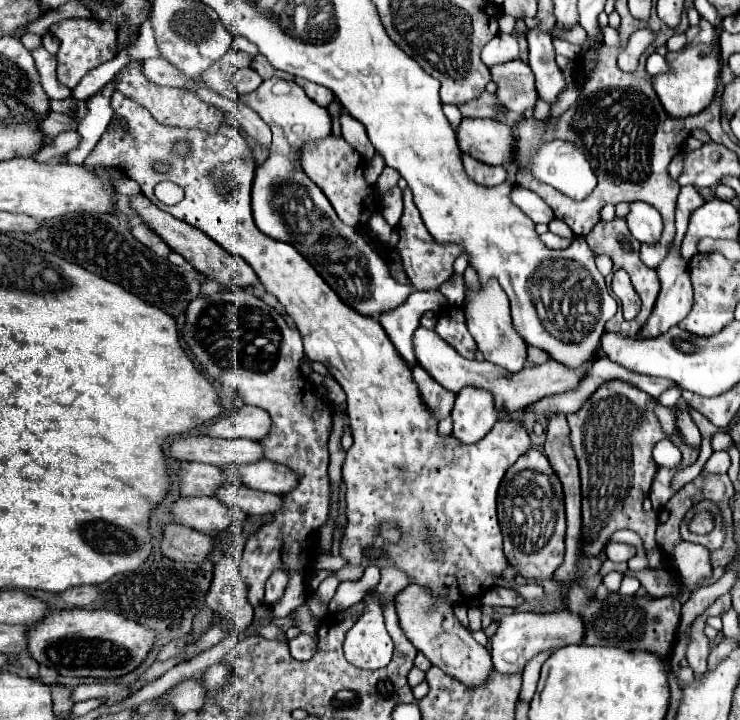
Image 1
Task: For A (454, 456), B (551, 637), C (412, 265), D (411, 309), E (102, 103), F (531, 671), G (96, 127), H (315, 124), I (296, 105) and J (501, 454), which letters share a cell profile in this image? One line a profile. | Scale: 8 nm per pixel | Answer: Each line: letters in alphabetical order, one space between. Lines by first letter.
A J
B
C
D
E G
F
H I

